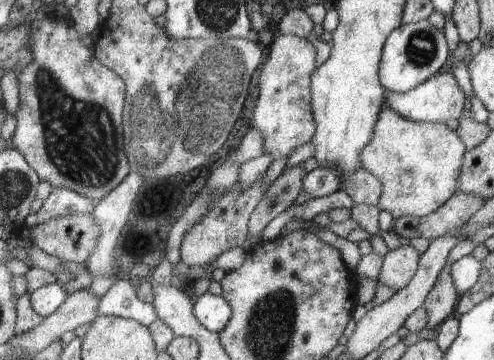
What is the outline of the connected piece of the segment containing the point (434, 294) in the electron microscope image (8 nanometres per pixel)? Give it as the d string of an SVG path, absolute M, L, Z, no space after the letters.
M447 264L424 304L429 312L428 328L437 330L442 322L454 316L460 295L460 292L455 288L451 265Z

